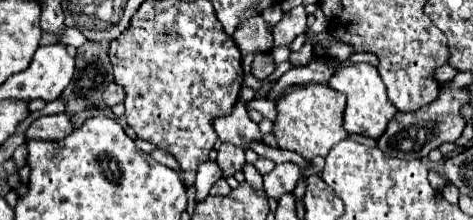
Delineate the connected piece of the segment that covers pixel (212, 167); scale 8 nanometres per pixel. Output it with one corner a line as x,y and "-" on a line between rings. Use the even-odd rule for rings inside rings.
206,161
198,167
198,175
196,175
196,203
200,203
200,199
206,197
206,191
218,181
222,179
222,171
214,161

